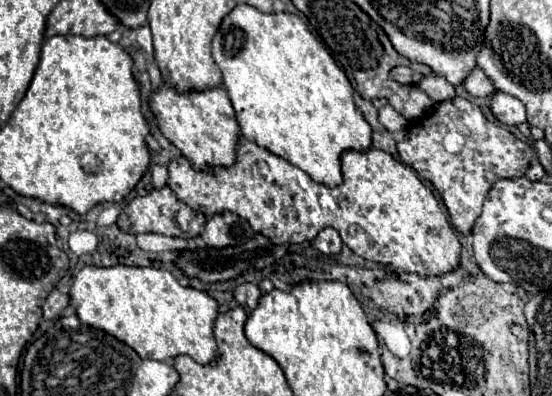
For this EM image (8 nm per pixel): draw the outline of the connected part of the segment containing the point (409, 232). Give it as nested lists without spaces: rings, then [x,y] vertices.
[[[248,139],[240,141],[234,167],[196,171],[180,157],[170,161],[168,171],[168,187],[194,211],[206,217],[232,211],[248,219],[256,233],[266,235],[276,245],[312,241],[324,227],[334,227],[356,255],[392,265],[396,271],[434,277],[460,265],[460,241],[434,193],[422,185],[410,165],[374,147],[366,153],[346,151],[342,155],[344,183],[334,189],[312,181],[302,169]]]

